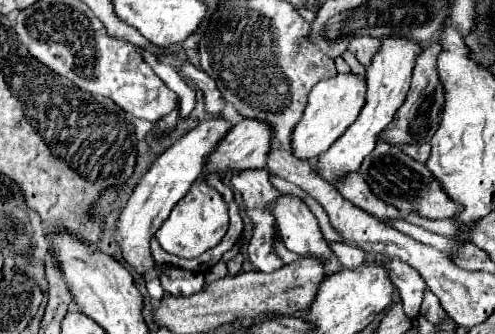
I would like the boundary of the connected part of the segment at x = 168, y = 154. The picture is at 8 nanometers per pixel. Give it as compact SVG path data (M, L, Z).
M209 118L203 120L197 128L189 130L185 136L181 136L173 146L169 146L149 168L149 172L139 180L135 186L135 192L131 194L127 206L123 208L119 220L117 220L117 242L123 248L125 260L135 268L139 274L147 274L153 270L153 258L149 252L149 240L151 236L161 228L165 218L171 214L173 206L189 192L191 184L203 174L207 156L211 150L215 150L215 144L219 144L225 134L231 130L231 122L227 118Z

